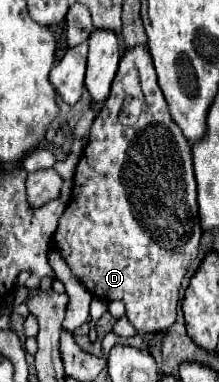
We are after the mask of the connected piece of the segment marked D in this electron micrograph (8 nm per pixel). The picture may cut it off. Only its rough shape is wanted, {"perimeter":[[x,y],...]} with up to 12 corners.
{"perimeter":[[149,51],[121,57],[51,243],[175,323],[201,225],[191,145]]}

